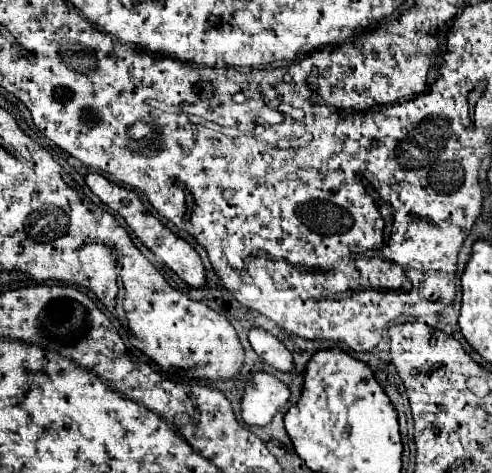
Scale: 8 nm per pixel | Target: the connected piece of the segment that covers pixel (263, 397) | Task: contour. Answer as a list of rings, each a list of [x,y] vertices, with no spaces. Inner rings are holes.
[[[260,371],[244,387],[242,419],[248,425],[268,425],[290,399],[290,389],[274,375]]]

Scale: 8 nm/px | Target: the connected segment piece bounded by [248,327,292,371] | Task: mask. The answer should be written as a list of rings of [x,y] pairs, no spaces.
[[[254,327],[248,331],[248,341],[256,355],[260,355],[268,365],[278,371],[292,371],[292,355],[278,337],[268,333],[266,329]]]

